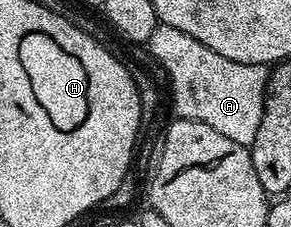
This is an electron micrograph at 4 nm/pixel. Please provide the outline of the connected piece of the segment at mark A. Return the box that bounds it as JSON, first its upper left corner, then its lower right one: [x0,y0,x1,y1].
[148,24,270,148]

